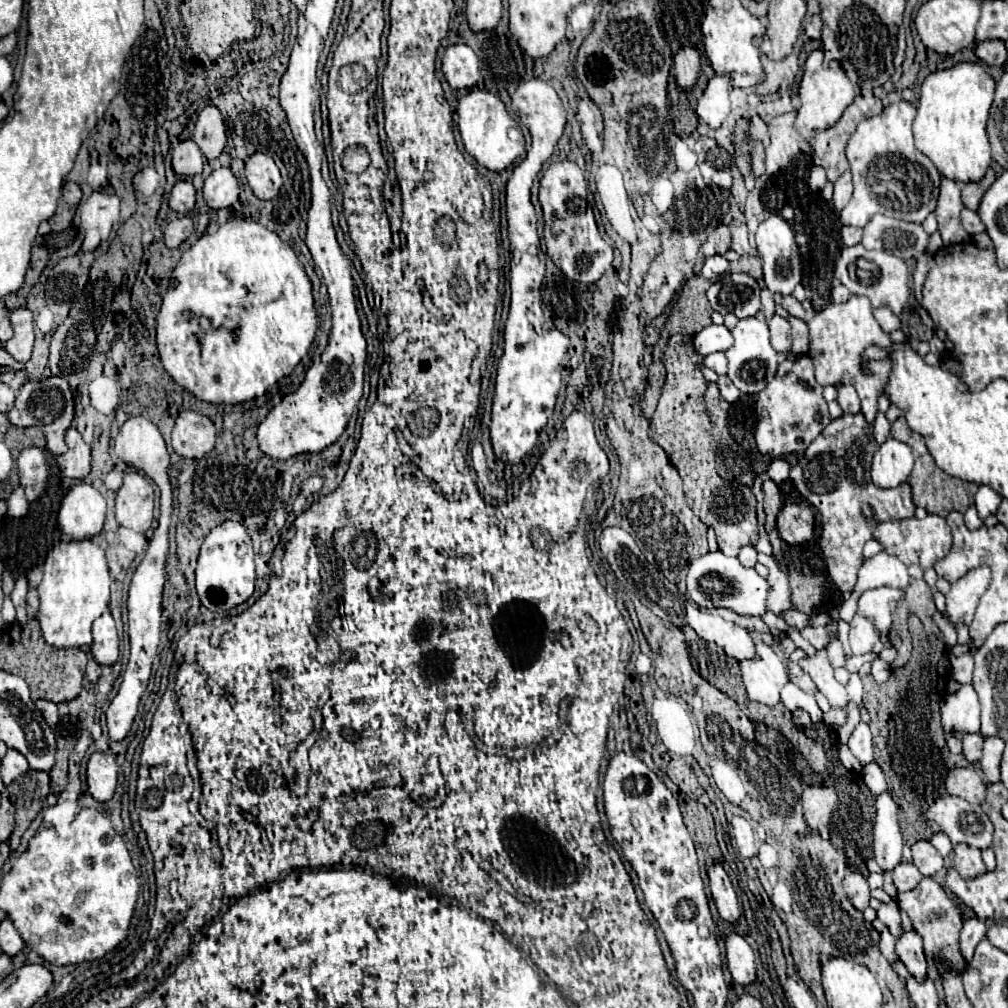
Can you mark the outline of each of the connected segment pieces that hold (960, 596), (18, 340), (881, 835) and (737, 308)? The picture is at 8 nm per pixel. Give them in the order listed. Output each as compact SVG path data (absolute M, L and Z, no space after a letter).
M987 566L973 568L963 578L959 578L949 594L945 596L947 616L953 624L971 624L979 598L991 582L991 570Z
M17 308L11 314L13 324L13 338L5 342L5 350L19 362L27 362L33 350L33 316L29 308Z
M889 792L879 794L875 798L875 808L877 808L877 818L873 830L873 850L875 850L875 862L885 872L901 862L903 836L897 822L899 808Z
M727 274L707 290L711 308L723 316L733 312L737 318L749 318L759 312L759 284L749 274Z

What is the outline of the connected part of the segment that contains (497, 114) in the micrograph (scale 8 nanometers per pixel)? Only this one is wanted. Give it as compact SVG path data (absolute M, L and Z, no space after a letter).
M471 90L459 100L457 114L459 114L459 132L463 146L469 152L469 156L477 160L479 166L493 172L501 172L509 168L525 152L523 132L519 124L509 116L499 96L485 90Z

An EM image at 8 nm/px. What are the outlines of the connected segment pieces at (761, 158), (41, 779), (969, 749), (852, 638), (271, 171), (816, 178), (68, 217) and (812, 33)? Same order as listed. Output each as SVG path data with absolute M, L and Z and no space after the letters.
M755 140L753 152L751 152L751 160L753 160L753 174L761 176L765 172L765 150L763 150L763 142L761 140Z
M27 770L23 776L13 780L7 786L9 800L15 806L15 830L13 838L9 838L11 850L17 850L21 834L35 820L39 810L45 806L45 798L49 794L49 774L39 770Z
M953 730L953 736L957 736L963 742L963 756L967 758L969 764L975 764L977 760L981 760L983 738L979 734L967 734L967 732Z
M855 614L855 618L851 620L851 630L849 630L849 644L855 656L861 654L869 654L873 650L873 644L877 640L877 634L873 630L873 624L865 618Z
M255 152L245 160L245 178L253 194L261 200L271 200L273 196L279 194L281 188L279 168L275 166L273 158L263 152Z
M815 166L815 168L811 170L811 178L809 178L809 186L811 186L811 190L821 190L821 188L825 186L825 182L827 182L825 170L823 170L821 166Z
M65 182L63 190L61 190L59 204L57 204L57 210L55 210L55 214L49 218L49 224L51 224L51 228L53 228L55 232L61 232L61 230L65 230L65 228L71 224L71 220L73 220L73 216L75 216L75 210L77 210L77 206L79 206L81 196L83 196L83 192L81 192L79 184L75 184L75 182Z
M813 16L813 18L805 24L805 34L807 34L809 38L819 40L819 38L821 38L821 28L823 28L821 18L819 18L819 16Z

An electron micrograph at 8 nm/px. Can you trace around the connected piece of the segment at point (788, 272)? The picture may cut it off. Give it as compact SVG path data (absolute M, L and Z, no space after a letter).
M771 214L767 220L763 220L755 232L757 240L757 252L763 260L763 274L765 284L773 294L791 294L793 288L801 282L801 258L799 248L795 244L795 232L785 218L779 214Z

